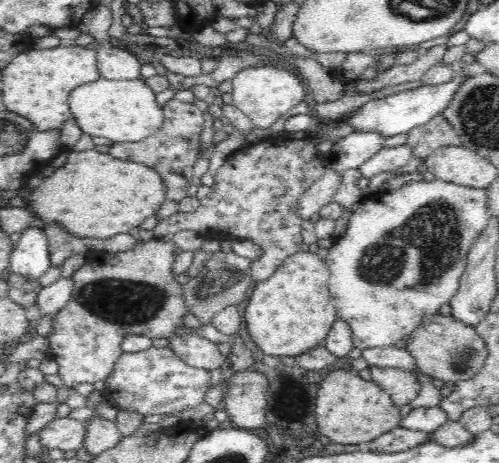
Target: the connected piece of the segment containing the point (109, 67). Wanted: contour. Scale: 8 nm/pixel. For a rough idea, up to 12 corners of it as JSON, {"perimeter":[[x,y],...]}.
{"perimeter":[[110,45],[96,47],[100,77],[134,80],[140,58]]}

